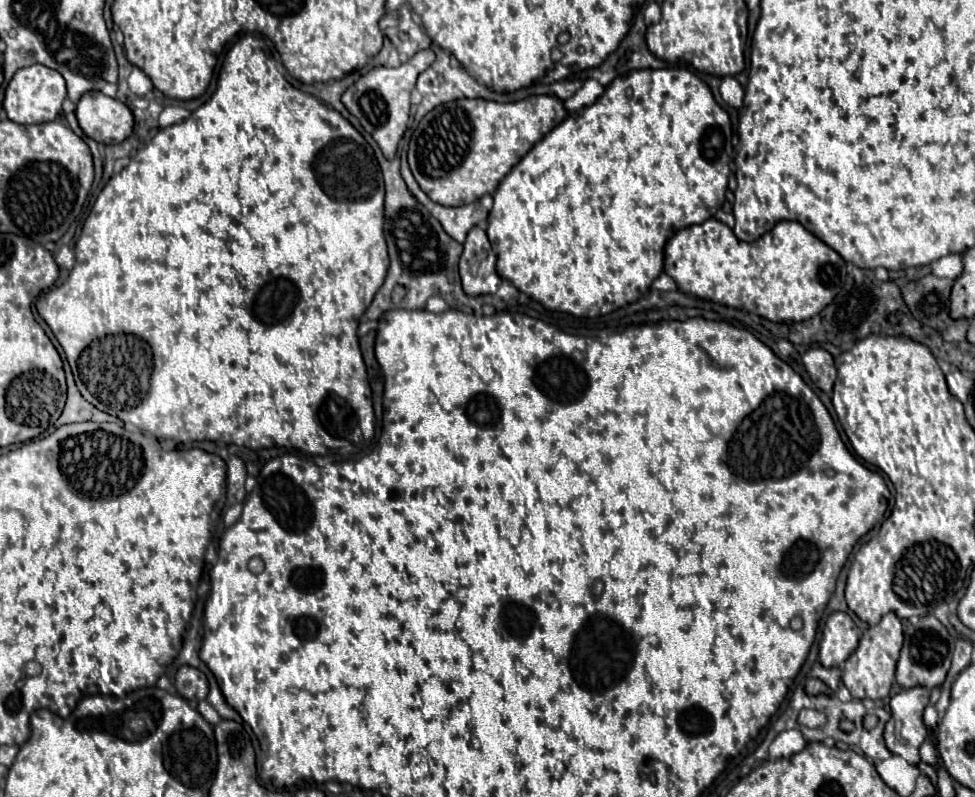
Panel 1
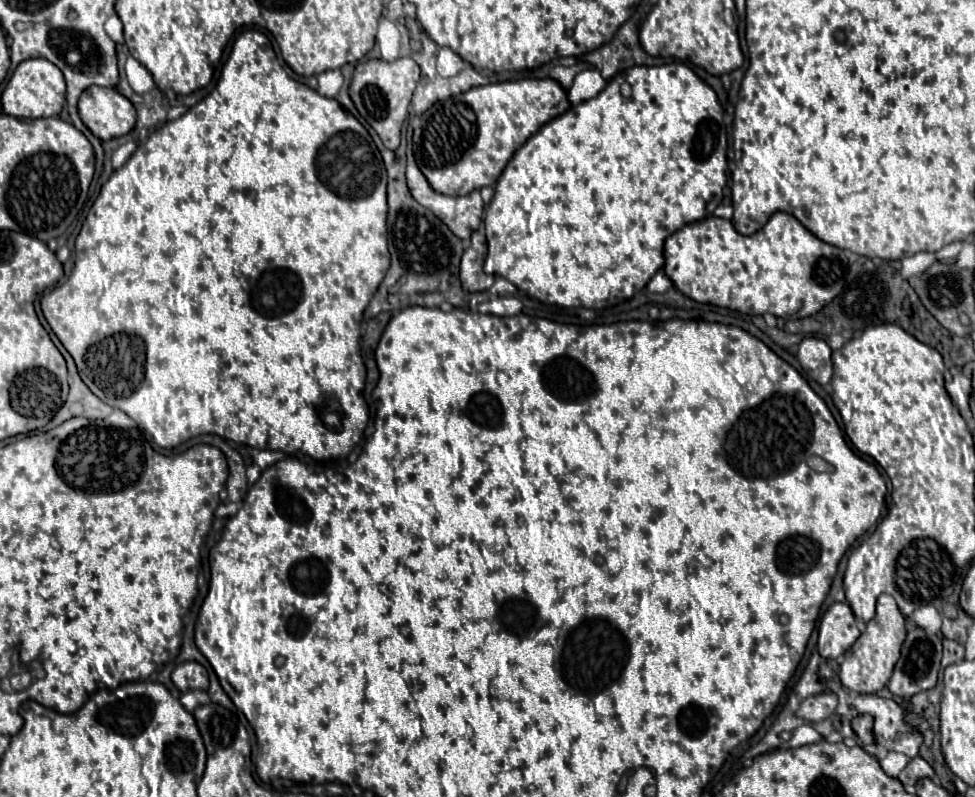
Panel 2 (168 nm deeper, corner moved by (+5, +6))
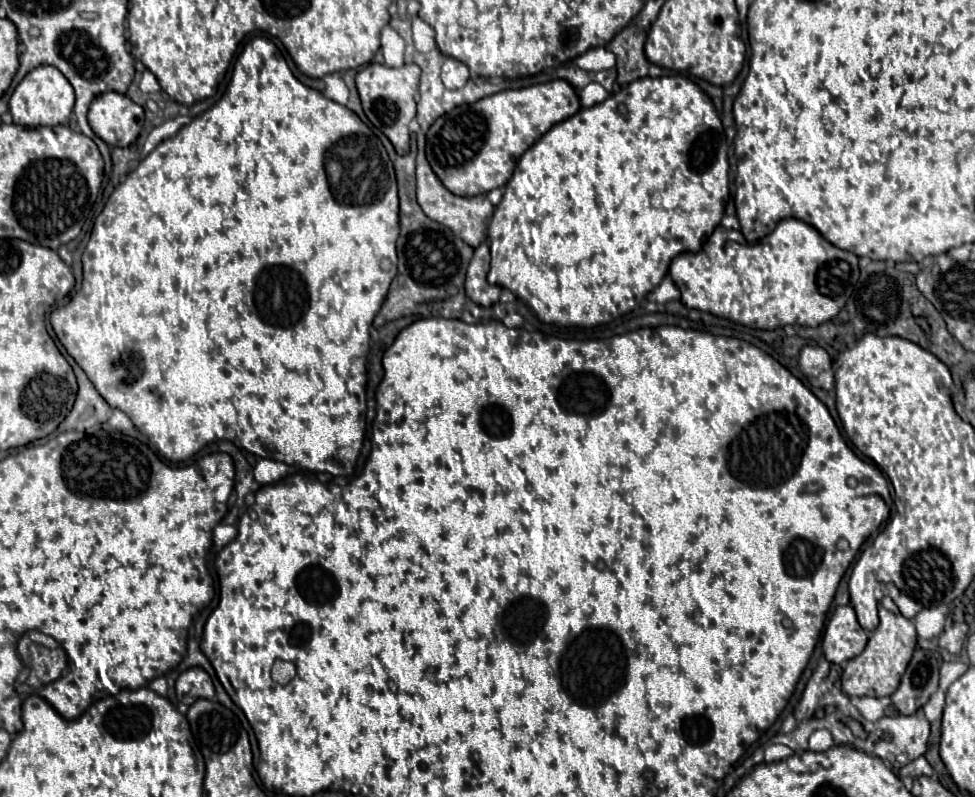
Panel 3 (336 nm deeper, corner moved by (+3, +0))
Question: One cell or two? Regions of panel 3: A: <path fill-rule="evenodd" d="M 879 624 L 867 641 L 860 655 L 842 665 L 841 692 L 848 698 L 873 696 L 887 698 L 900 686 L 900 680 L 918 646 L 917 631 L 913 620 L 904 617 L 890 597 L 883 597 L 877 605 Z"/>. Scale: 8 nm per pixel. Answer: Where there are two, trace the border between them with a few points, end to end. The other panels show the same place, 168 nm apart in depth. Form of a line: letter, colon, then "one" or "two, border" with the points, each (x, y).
A: one

